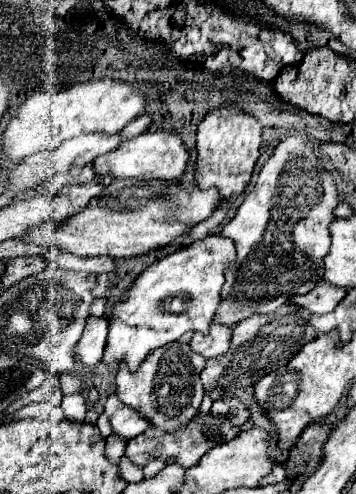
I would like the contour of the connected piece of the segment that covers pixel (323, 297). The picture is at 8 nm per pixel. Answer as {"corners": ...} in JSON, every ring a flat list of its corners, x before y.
{"corners":[[320,284,304,296,292,296,290,302,308,308,312,314,326,314,336,308,336,302,340,302,340,288,332,288,332,284]]}

